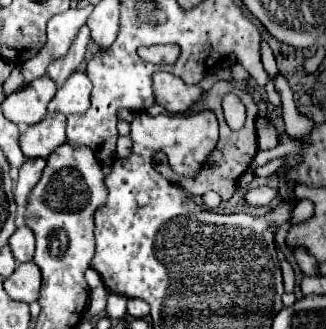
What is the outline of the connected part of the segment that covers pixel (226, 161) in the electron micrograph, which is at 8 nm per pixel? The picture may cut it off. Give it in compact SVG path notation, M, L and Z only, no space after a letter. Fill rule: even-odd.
M221 80L221 82L217 82L217 86L215 86L215 104L211 104L211 110L215 112L215 116L217 116L217 120L219 120L219 142L217 142L215 150L209 154L209 158L207 158L207 162L203 164L203 168L201 168L195 176L181 176L181 174L173 172L165 156L155 156L155 158L153 158L153 164L155 164L155 170L157 170L157 172L161 172L161 174L163 174L165 178L169 178L171 182L179 184L185 192L191 192L191 194L195 194L195 196L201 196L201 194L205 194L207 190L215 190L215 192L221 194L223 200L229 200L229 198L233 196L233 192L237 190L237 180L239 180L241 174L249 168L253 156L257 154L257 134L255 134L257 104L253 102L253 96L251 96L247 90L241 90L241 88L233 86L233 82ZM229 92L235 92L239 98L245 100L246 104L245 126L243 126L241 130L237 130L237 132L233 132L233 130L225 124L223 110L221 110L221 100L223 100L223 96L229 94Z

